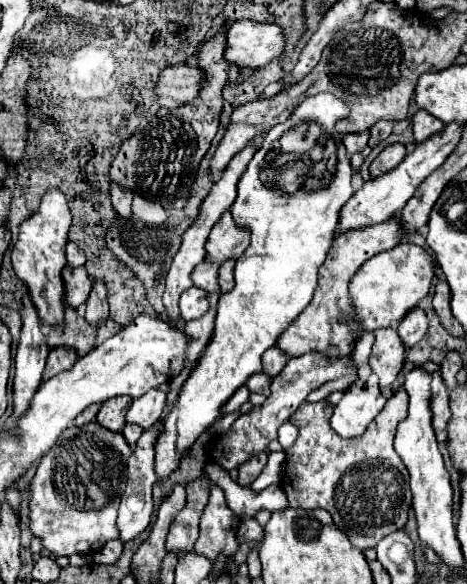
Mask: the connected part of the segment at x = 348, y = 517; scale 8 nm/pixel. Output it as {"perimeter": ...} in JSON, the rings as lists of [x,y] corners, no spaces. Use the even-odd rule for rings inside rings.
{"perimeter":[[[401,387],[387,399],[383,411],[369,423],[361,437],[343,439],[329,425],[333,403],[327,399],[317,403],[303,401],[289,419],[295,423],[299,435],[287,449],[285,475],[281,479],[289,507],[329,511],[335,527],[361,551],[377,547],[383,537],[405,527],[411,509],[409,469],[397,455],[393,439],[397,425],[407,417],[407,405],[409,395]]]}

